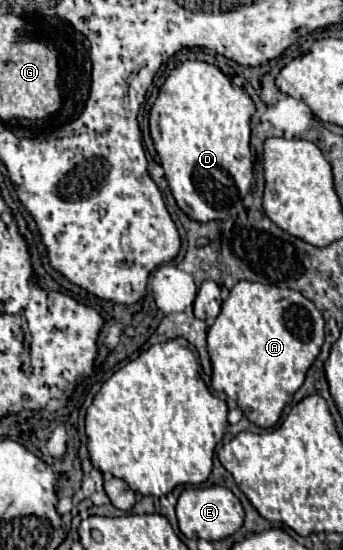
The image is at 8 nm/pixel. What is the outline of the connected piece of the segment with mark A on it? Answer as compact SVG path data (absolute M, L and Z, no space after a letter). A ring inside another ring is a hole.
M240 281L238 285L232 287L230 297L222 303L220 315L208 329L207 347L212 361L210 385L214 391L226 393L230 399L234 399L242 409L242 413L254 425L270 429L276 425L284 407L292 401L294 393L304 383L306 371L318 357L322 343L324 343L324 317L310 299L292 289Z

